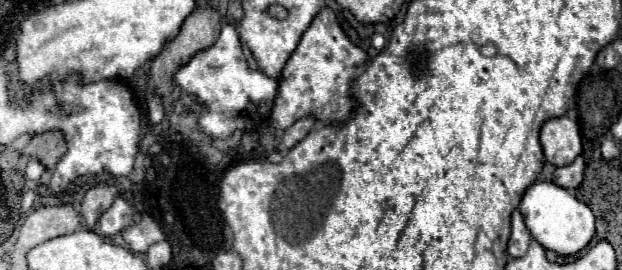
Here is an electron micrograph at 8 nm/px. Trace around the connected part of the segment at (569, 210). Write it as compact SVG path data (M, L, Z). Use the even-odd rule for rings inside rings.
M534 182L526 188L520 212L524 216L524 222L530 230L530 234L548 250L554 250L558 254L576 254L580 252L594 236L594 214L592 210L578 200L574 194L570 194L566 188L554 184L554 182Z

